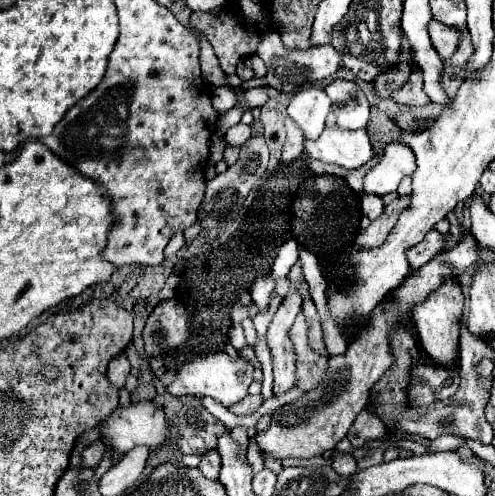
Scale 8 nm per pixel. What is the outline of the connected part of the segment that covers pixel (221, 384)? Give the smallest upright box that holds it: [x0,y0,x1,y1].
[168,350,254,408]

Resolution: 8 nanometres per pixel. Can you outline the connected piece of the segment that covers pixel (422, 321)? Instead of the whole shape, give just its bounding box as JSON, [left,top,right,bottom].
[412,278,464,364]

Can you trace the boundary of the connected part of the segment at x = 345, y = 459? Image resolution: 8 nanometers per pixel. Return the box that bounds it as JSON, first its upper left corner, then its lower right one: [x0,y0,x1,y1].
[332,452,356,476]

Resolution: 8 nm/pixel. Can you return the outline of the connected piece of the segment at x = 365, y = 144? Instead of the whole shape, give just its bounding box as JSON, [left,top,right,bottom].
[304,124,374,170]

